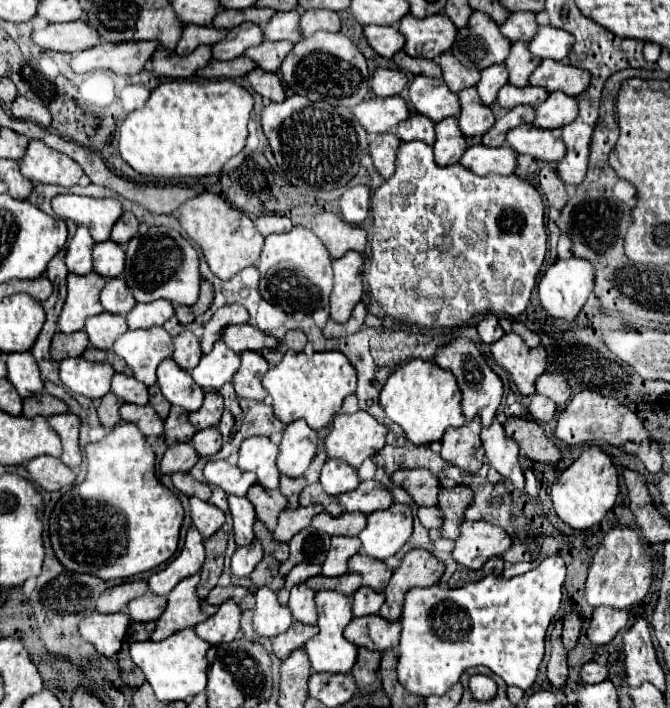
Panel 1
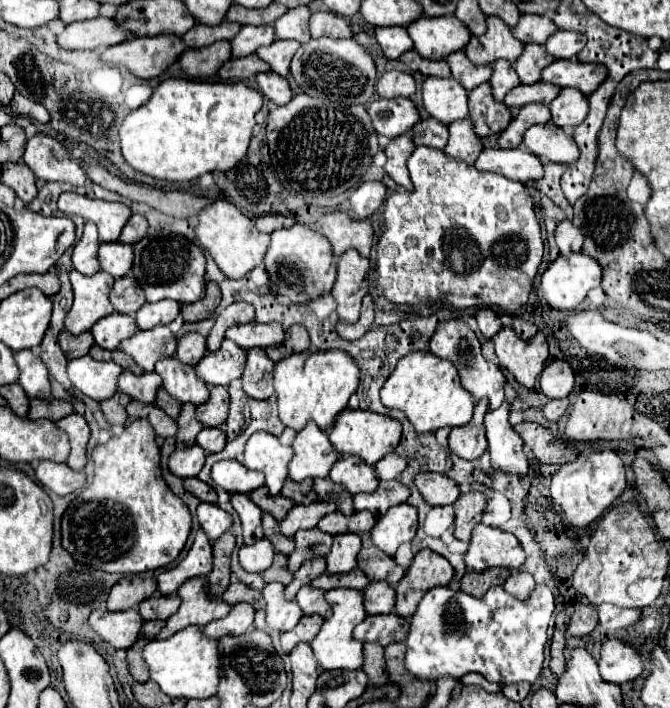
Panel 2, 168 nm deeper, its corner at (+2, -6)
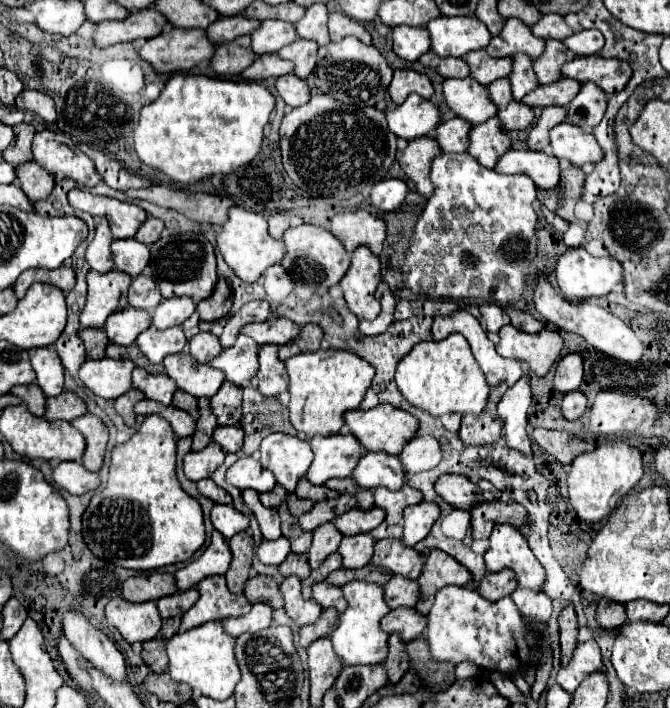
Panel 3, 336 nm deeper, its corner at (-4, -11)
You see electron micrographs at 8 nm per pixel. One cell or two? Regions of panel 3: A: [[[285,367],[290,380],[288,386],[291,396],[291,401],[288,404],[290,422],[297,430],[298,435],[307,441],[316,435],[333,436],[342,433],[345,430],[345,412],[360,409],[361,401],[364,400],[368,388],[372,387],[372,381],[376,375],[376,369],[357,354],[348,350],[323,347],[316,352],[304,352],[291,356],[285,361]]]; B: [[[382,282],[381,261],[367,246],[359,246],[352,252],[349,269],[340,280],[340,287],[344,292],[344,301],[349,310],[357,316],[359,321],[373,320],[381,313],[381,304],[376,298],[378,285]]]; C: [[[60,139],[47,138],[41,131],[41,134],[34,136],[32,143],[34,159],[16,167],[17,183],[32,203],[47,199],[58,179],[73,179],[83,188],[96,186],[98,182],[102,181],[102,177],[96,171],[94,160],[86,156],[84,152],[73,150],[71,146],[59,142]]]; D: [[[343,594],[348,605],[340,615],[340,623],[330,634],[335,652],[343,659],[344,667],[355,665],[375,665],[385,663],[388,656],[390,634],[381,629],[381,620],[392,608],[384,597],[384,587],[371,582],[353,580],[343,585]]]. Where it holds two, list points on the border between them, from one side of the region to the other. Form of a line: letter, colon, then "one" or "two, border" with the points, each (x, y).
A: one
B: one
C: two, border (33, 159), (45, 168), (57, 179)
D: one

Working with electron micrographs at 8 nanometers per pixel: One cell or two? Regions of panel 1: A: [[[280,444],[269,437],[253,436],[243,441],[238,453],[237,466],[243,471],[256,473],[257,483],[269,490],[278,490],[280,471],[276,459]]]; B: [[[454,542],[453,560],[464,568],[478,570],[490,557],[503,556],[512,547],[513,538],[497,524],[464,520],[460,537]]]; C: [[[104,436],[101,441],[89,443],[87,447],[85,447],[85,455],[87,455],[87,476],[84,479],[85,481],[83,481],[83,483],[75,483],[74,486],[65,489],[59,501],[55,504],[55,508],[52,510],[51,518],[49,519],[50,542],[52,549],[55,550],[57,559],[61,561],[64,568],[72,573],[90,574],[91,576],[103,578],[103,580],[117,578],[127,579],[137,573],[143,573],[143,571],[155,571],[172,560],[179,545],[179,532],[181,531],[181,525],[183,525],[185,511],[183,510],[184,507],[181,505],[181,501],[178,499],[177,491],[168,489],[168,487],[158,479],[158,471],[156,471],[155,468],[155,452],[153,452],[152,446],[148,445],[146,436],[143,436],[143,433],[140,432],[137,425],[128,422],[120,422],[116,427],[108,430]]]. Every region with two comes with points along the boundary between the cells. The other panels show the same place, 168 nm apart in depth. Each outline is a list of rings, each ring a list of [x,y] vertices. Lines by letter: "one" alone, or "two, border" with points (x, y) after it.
A: one
B: one
C: one

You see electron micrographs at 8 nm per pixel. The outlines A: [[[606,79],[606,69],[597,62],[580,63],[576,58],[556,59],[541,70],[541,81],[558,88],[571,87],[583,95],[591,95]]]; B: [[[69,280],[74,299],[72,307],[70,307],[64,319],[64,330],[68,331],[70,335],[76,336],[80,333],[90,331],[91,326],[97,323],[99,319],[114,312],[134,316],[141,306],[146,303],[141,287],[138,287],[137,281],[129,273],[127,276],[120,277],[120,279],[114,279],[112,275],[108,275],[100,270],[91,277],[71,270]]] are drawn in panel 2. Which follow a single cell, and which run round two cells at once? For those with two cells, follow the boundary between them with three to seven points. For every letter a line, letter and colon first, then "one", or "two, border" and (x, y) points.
A: one
B: two, border (115, 279), (108, 292), (108, 299), (114, 311)

